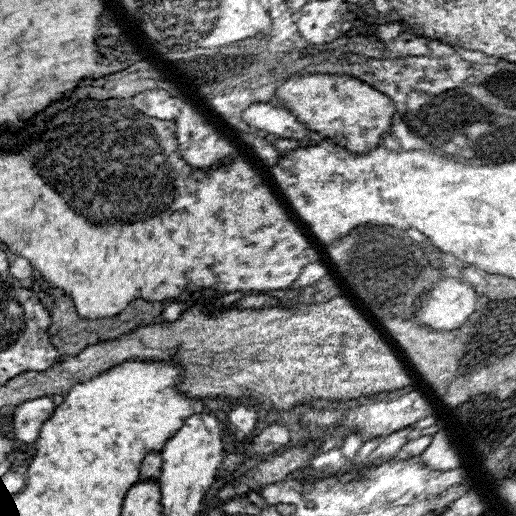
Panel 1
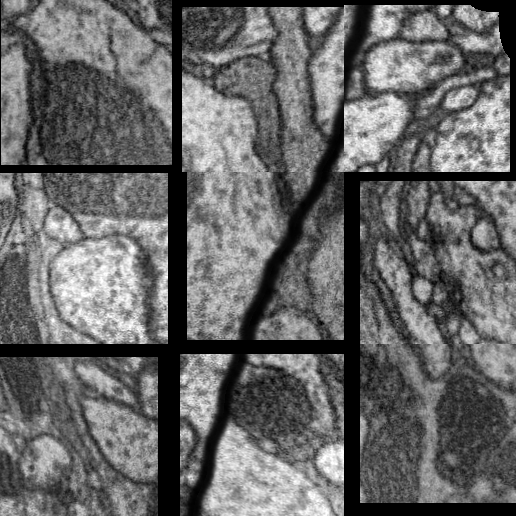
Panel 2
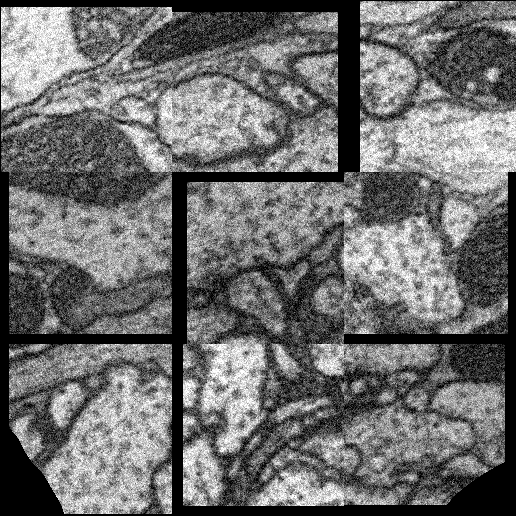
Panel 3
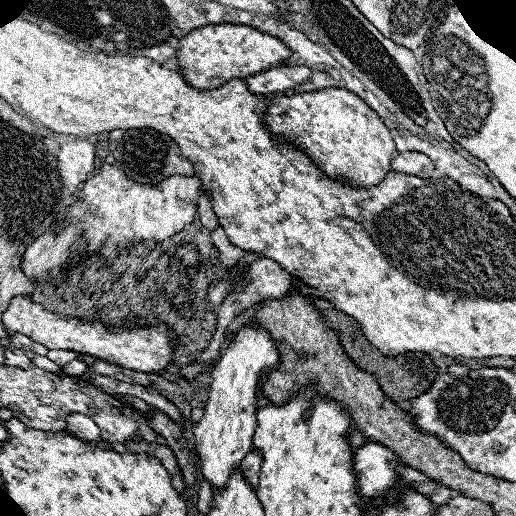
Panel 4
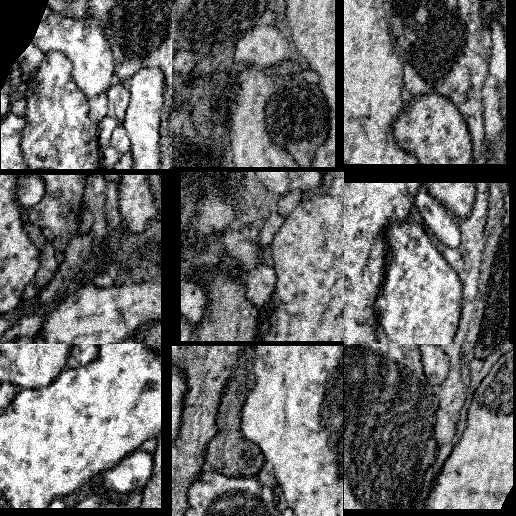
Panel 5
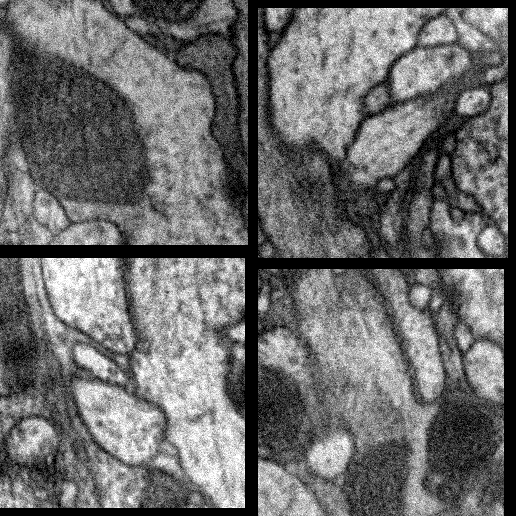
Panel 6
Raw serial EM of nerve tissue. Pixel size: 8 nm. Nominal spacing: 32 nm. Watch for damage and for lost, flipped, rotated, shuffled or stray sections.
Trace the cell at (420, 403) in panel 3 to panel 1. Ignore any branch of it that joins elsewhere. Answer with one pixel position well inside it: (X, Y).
(418, 447)

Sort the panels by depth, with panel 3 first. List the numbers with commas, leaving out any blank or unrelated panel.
3, 4, 5, 2, 6, 1

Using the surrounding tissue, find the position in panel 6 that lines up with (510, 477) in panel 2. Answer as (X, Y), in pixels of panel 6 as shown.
(496, 493)

